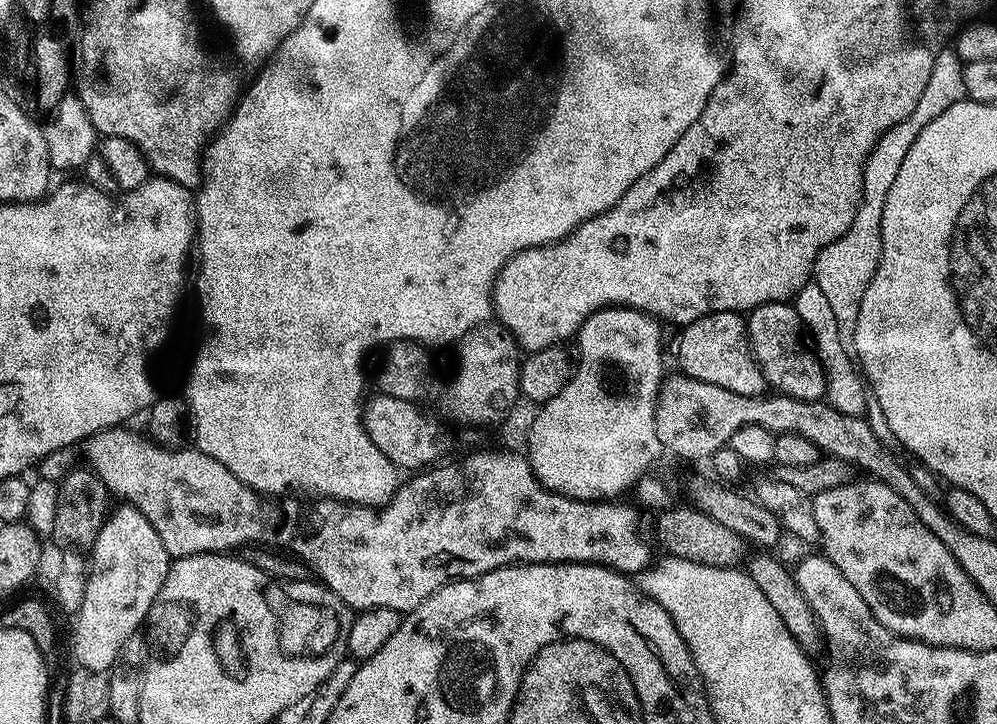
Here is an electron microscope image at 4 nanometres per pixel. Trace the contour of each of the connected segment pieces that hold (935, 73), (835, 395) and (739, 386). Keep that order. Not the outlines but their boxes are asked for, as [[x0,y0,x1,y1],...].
[[858,47,968,234],[792,280,868,417],[676,312,765,395]]

